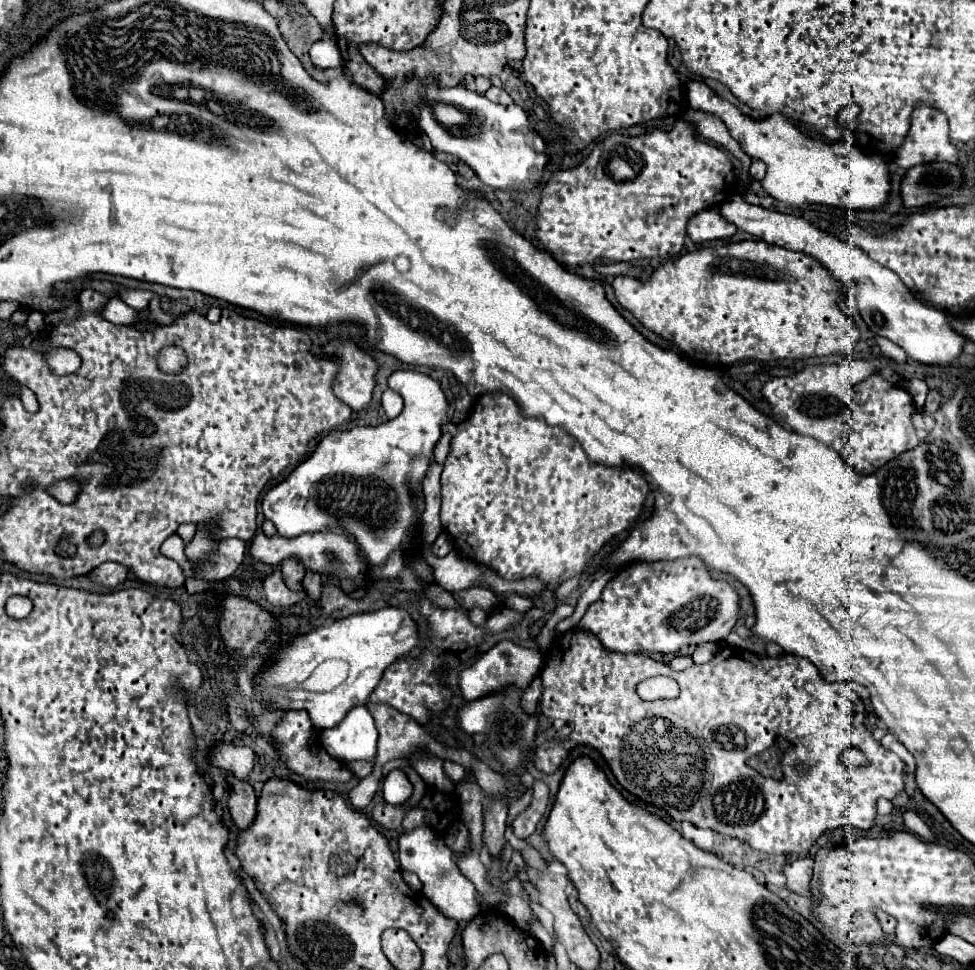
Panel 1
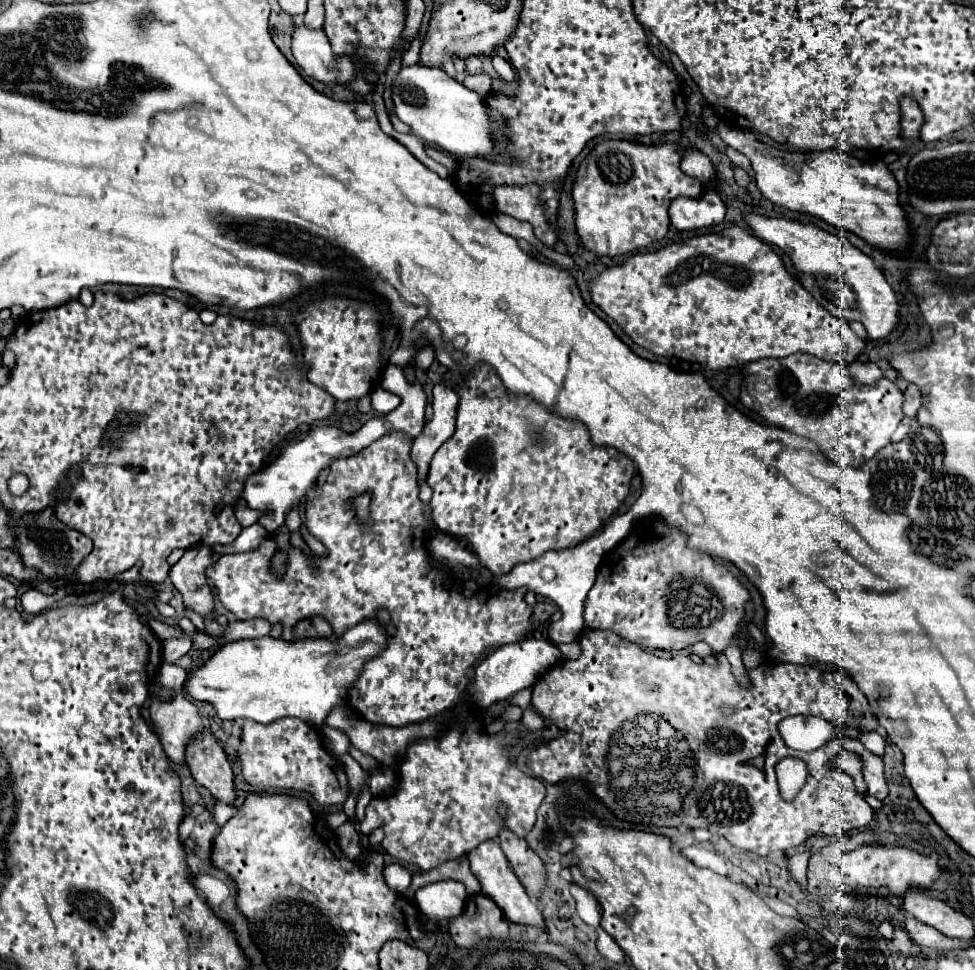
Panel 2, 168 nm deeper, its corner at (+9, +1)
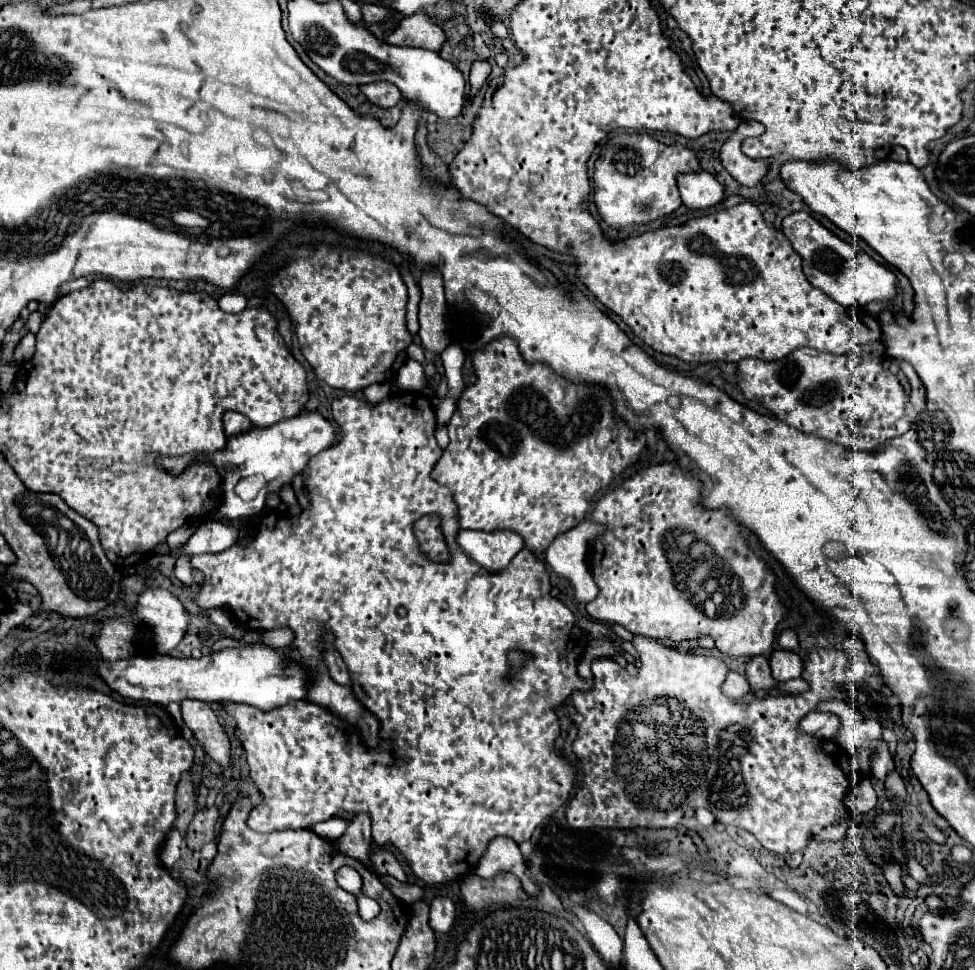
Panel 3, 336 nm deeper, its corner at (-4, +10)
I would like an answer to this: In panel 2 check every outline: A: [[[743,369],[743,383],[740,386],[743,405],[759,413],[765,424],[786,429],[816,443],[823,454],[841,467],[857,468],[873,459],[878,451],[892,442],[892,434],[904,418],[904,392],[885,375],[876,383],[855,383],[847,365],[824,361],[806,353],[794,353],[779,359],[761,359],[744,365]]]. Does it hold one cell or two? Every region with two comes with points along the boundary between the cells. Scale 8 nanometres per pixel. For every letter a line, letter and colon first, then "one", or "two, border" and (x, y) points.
A: one

